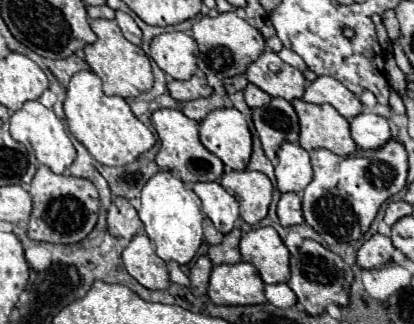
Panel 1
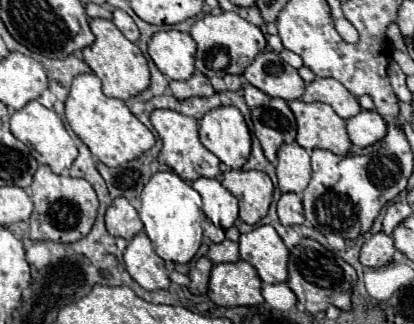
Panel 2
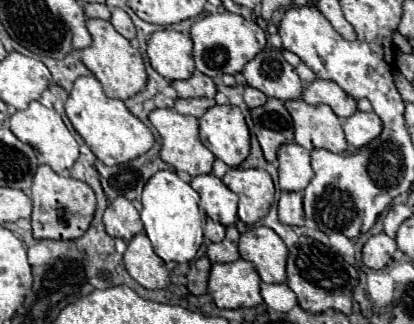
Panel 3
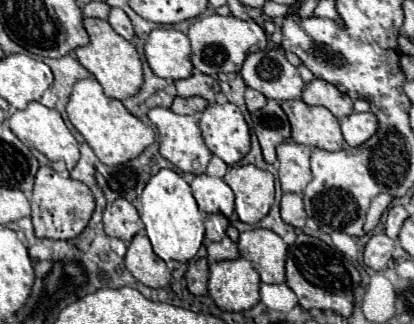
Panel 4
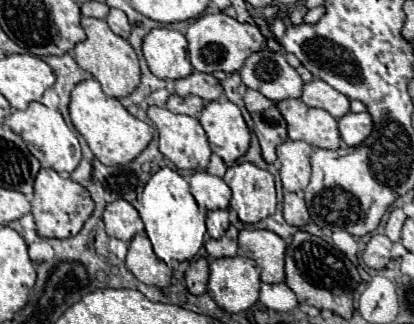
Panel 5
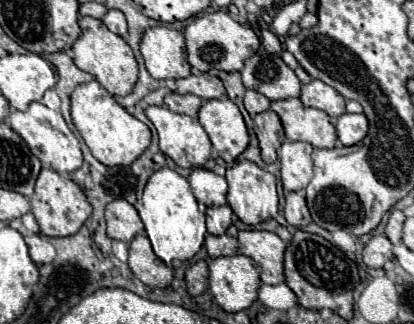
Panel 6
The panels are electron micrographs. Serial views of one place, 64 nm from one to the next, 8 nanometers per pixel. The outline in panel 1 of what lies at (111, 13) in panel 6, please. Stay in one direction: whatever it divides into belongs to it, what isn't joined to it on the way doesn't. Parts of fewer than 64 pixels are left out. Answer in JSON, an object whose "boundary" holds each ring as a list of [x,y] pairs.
{"boundary":[[[120,10],[116,12],[116,24],[120,26],[120,30],[122,30],[122,34],[124,34],[126,40],[130,40],[132,44],[140,46],[140,42],[142,42],[142,30],[138,28],[138,24],[126,12],[120,12]]]}

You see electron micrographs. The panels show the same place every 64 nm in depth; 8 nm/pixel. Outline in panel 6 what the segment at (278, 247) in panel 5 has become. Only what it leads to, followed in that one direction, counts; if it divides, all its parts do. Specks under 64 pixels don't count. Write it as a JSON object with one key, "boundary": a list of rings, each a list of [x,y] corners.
{"boundary":[[[242,230],[238,234],[238,254],[244,254],[260,268],[264,284],[284,282],[284,250],[280,236],[266,230]]]}

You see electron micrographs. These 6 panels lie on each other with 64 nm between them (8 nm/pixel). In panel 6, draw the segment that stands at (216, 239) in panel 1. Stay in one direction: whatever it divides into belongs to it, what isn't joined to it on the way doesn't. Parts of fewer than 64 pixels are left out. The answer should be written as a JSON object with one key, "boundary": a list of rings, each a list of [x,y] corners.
{"boundary":[[[218,206],[218,208],[208,208],[206,210],[208,234],[220,236],[228,230],[230,224],[232,224],[232,208],[230,206]]]}

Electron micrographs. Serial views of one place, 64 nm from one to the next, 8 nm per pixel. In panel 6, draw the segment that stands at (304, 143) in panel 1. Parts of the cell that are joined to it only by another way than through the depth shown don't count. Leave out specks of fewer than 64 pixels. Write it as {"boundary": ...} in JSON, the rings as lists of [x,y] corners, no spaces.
{"boundary":[[[298,98],[272,102],[272,110],[280,116],[286,136],[302,140],[314,148],[334,148],[338,142],[332,118],[316,108],[304,106]]]}

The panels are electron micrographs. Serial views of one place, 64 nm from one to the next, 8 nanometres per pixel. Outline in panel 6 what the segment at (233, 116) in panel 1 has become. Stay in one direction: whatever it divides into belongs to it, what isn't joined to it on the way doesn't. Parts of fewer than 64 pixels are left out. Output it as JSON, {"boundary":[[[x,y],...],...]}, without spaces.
{"boundary":[[[206,100],[198,118],[214,150],[226,164],[232,164],[246,150],[248,130],[238,106],[232,100]]]}

